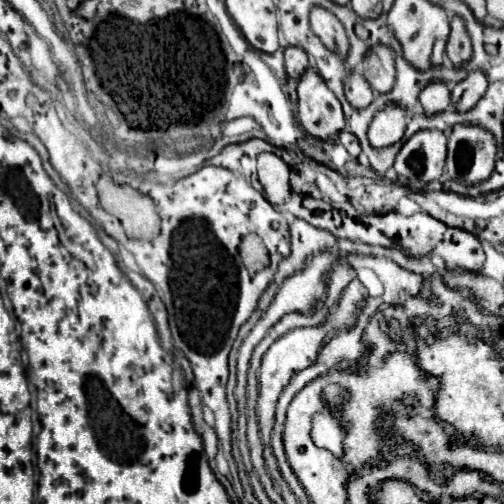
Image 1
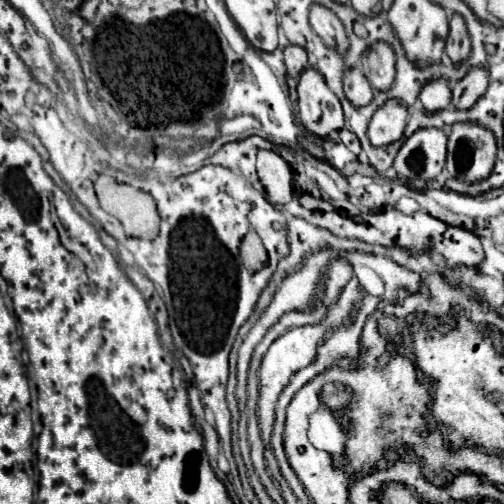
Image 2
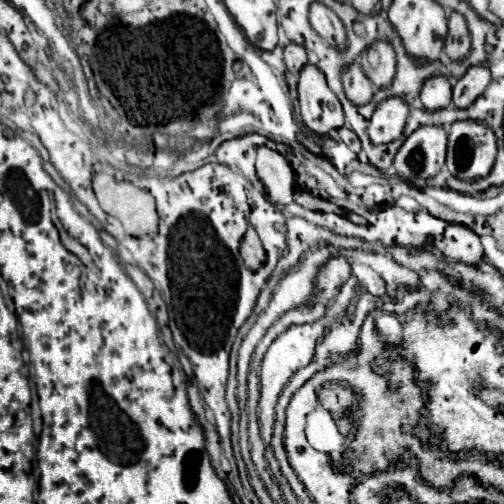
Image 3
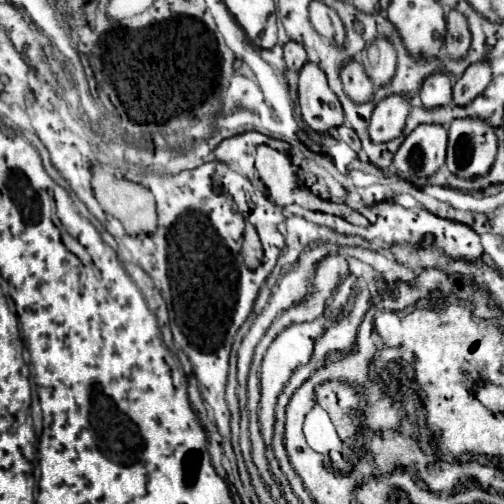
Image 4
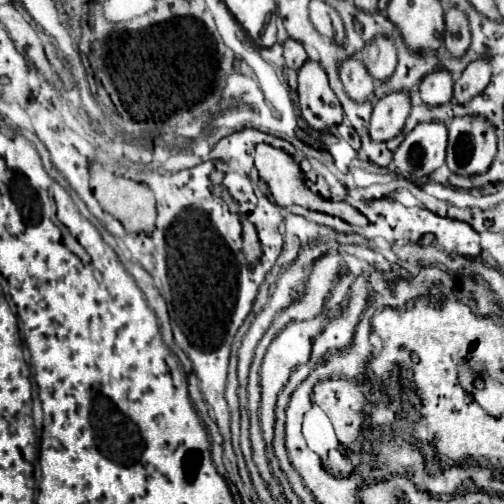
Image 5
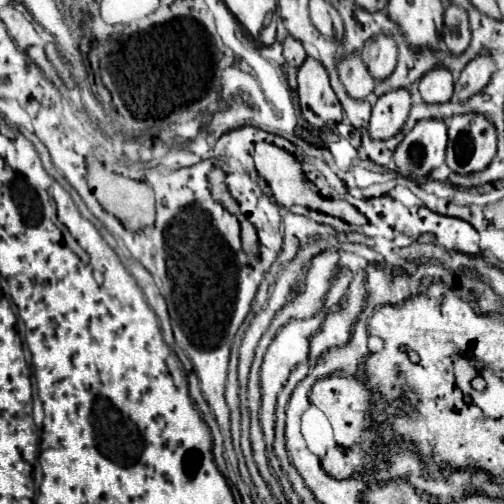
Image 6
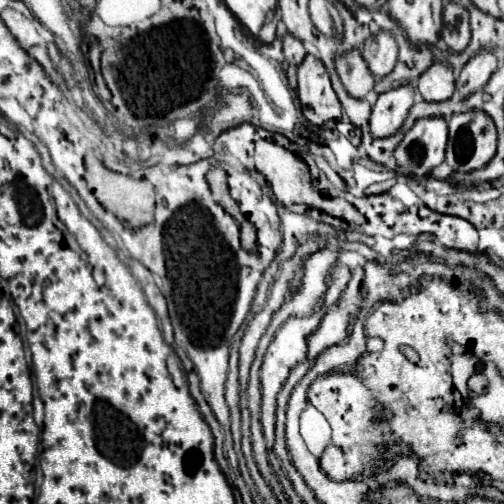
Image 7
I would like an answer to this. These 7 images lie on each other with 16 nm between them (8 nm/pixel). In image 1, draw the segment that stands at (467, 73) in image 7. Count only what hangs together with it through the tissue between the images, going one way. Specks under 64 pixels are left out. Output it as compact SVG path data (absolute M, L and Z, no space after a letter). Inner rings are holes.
M470 72L466 80L452 88L452 106L458 112L468 112L484 96L488 78L484 72Z

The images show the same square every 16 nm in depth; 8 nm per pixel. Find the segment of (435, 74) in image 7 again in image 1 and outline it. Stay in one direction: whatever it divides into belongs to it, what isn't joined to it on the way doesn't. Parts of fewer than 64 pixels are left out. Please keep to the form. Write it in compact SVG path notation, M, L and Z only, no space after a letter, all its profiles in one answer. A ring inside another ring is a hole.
M430 84L420 94L420 104L424 116L436 116L450 106L450 90L446 84Z

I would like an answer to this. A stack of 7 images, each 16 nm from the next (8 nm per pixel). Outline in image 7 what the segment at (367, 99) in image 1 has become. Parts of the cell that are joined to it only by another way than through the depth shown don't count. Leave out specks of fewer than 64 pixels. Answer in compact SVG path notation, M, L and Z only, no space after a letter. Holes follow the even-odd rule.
M348 52L348 56L340 56L340 60L336 60L336 70L348 94L358 100L374 88L374 76L368 72L368 68L364 68L360 52Z

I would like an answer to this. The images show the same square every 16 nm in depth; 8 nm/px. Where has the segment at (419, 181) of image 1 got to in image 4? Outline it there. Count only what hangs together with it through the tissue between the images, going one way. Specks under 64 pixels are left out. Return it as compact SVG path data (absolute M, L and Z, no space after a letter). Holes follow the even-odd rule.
M422 124L406 136L394 156L396 174L422 188L422 180L434 176L446 158L446 130L438 124Z

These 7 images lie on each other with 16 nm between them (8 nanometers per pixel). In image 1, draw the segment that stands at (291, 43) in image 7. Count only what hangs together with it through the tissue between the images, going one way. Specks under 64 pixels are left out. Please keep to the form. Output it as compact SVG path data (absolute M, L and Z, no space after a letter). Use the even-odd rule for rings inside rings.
M286 48L284 58L286 58L288 76L298 80L304 74L304 70L308 68L308 56L304 56L304 52L300 52L300 48Z

